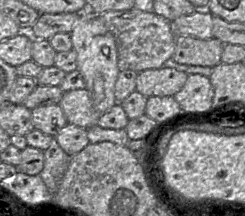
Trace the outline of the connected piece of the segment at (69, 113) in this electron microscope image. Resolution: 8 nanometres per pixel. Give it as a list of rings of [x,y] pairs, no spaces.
[[[87,89],[64,92],[59,106],[69,124],[74,124],[84,129],[97,125],[101,115],[94,109]]]

